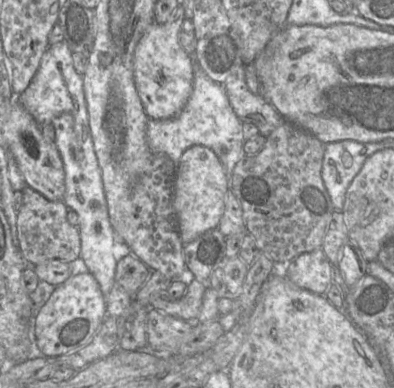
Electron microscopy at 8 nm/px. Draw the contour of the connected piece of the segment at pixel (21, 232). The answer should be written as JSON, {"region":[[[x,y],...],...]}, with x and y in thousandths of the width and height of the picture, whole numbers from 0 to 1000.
{"region":[[[66,479],[56,492],[56,531],[43,544],[41,585],[48,647],[79,683],[122,670],[190,678],[203,670],[206,619],[195,585],[170,570],[175,536],[160,518],[124,518],[94,492]]]}

